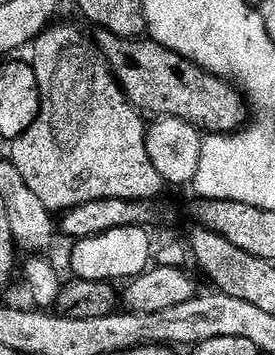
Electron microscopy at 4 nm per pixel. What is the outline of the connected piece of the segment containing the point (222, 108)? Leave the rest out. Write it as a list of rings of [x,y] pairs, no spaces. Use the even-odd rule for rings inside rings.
[[[108,33],[100,37],[102,38],[101,43],[99,42],[100,50],[109,63],[109,68],[113,70],[118,85],[124,89],[125,95],[137,110],[146,116],[182,119],[205,133],[236,133],[246,126],[247,100],[230,80],[221,79],[209,71],[204,71],[198,63],[192,63],[187,57],[154,43],[148,37],[124,39]]]

